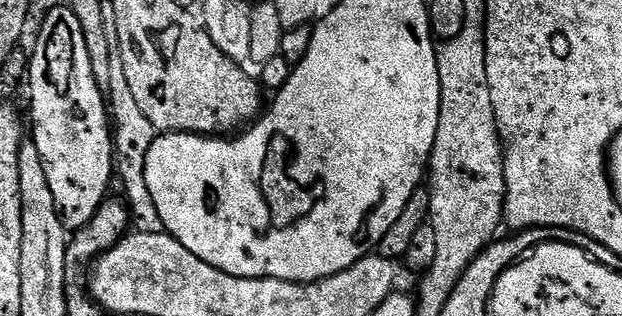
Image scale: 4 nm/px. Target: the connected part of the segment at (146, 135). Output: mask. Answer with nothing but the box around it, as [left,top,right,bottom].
[109,69,164,233]

